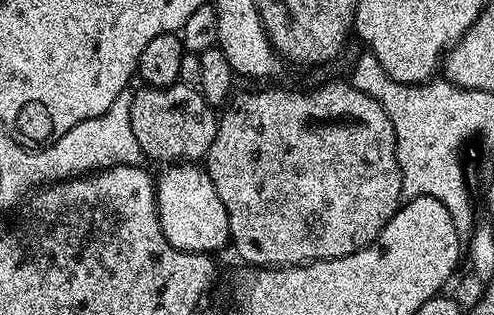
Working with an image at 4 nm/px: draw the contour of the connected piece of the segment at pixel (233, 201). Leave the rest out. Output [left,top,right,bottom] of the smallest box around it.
[205,80,403,268]

